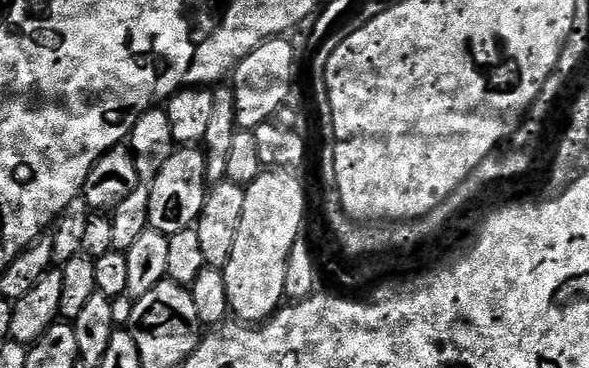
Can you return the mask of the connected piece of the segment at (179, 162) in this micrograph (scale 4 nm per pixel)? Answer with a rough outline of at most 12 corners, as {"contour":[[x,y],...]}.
{"contour":[[178,147],[148,185],[149,226],[194,227],[209,183],[206,153]]}

